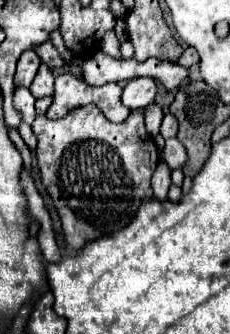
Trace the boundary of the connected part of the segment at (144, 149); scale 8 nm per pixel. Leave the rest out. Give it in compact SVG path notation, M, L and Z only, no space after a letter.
M87 104L69 112L69 116L63 116L61 120L49 120L47 116L37 116L31 128L33 134L37 136L35 156L37 156L39 176L47 194L55 204L55 210L61 218L65 242L71 248L81 250L87 242L127 226L135 216L137 208L141 206L141 198L153 194L151 176L161 158L153 136L145 130L143 110L133 110L125 122L115 124L105 120L105 114L95 104Z

